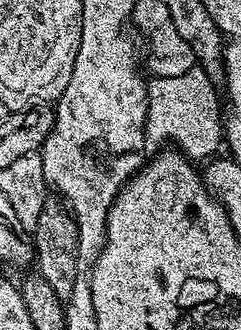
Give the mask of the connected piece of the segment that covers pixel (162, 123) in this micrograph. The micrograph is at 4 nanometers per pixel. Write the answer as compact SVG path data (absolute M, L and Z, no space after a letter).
M201 66L176 78L153 77L146 86L146 148L158 150L173 145L194 162L213 157L217 153L214 151L224 144L224 108L218 105L214 92L216 86Z

